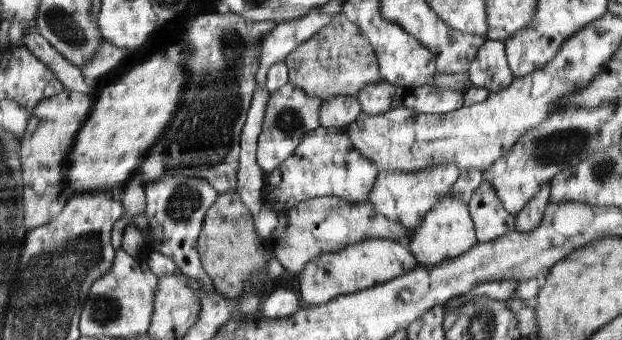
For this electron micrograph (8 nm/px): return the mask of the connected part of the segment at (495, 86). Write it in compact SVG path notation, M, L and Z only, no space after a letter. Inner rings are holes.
M485 40L477 48L466 74L472 87L483 87L489 92L505 89L513 77L506 62L504 43Z

